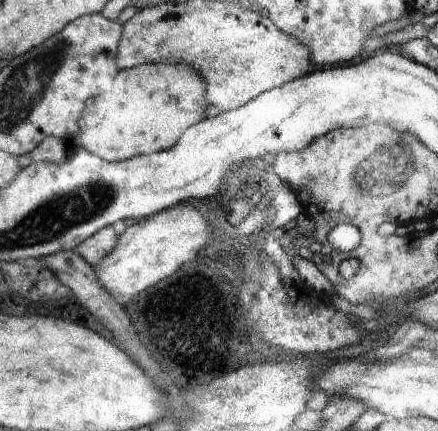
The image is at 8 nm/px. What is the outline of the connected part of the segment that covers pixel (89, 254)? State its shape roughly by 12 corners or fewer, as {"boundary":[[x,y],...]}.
{"boundary":[[108,226],[77,249],[94,268],[116,247],[119,228]]}

